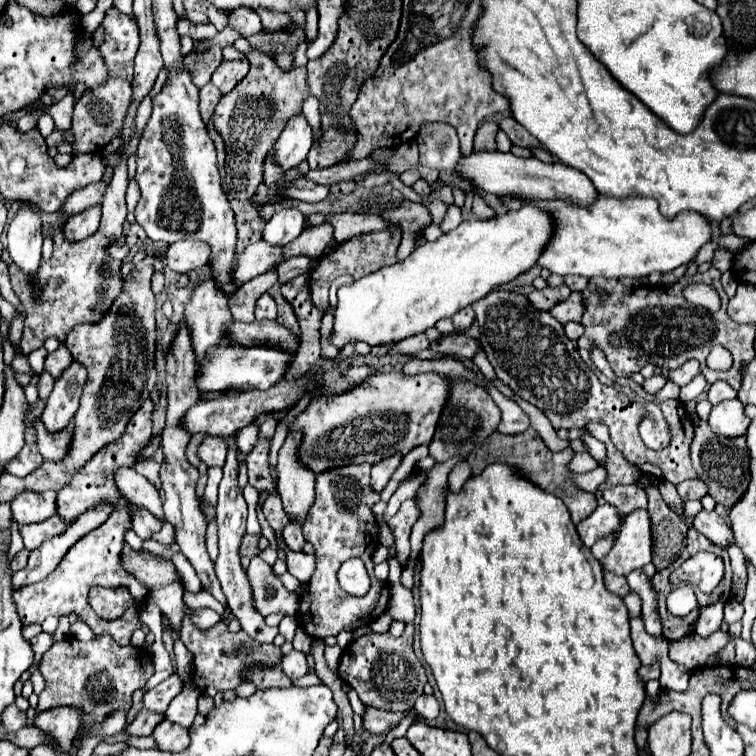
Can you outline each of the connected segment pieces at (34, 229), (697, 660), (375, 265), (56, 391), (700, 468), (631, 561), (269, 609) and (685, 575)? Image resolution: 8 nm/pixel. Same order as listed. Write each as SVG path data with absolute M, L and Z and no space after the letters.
M21 208L15 214L13 222L9 224L7 238L9 238L7 250L11 254L11 260L21 268L21 272L25 272L33 290L33 302L39 304L41 286L35 276L41 264L41 244L43 244L39 214L33 208Z
M717 630L715 634L711 634L707 638L689 634L681 640L671 642L669 656L671 656L671 660L685 666L687 670L695 670L699 666L705 666L707 658L717 654L727 642L729 642L729 632L723 632L723 630Z
M383 230L383 232L369 232L369 234L359 234L343 244L337 244L329 254L321 256L311 274L309 274L309 286L311 286L311 296L313 296L313 304L327 312L329 310L329 284L343 276L349 274L353 278L363 278L383 266L391 266L397 262L395 254L397 254L397 246L401 242L401 230Z
M71 362L67 370L55 380L53 392L47 398L47 406L41 420L49 432L63 430L79 408L79 398L87 382L87 368L81 362Z
M697 420L695 422L695 436L691 444L691 460L693 468L697 470L699 480L703 480L709 486L709 494L715 498L715 502L723 506L733 506L739 496L747 490L747 476L749 476L749 460L747 460L747 446L745 436L741 438L723 438L715 436L707 422Z
M639 508L627 516L611 552L605 558L603 568L619 576L627 576L633 570L641 570L651 562L653 536L651 536L651 518L649 512Z
M259 556L251 558L247 576L255 592L255 608L259 608L263 616L273 614L273 612L297 616L299 596L293 592L287 592L283 584L277 580L277 576L273 574L273 568L265 564Z
M697 552L681 568L671 574L671 584L695 584L703 592L711 592L723 578L723 560L711 552Z

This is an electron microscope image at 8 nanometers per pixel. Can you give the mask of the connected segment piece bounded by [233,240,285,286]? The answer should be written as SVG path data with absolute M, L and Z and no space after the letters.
M259 240L257 244L251 244L245 248L245 252L239 256L235 266L235 282L237 286L245 284L247 280L271 270L273 266L281 264L283 258L283 246L273 246L265 240Z

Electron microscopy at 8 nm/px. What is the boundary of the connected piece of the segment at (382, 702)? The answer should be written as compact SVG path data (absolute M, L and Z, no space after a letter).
M413 624L405 626L401 638L391 638L385 634L365 634L355 638L339 658L339 676L359 694L365 706L379 710L411 710L415 698L423 694L427 682L425 668L413 652Z

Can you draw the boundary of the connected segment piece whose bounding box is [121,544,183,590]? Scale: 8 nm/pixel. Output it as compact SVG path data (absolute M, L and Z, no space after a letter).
M123 544L121 562L123 562L121 564L123 570L133 574L149 590L159 590L173 582L179 582L183 586L183 580L177 572L175 564L167 558L153 556L147 550L133 550L129 544Z

